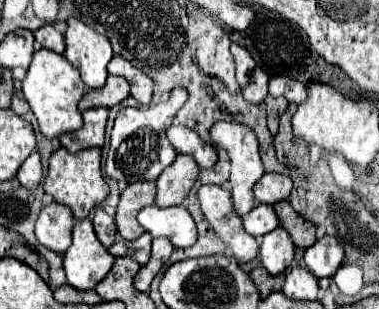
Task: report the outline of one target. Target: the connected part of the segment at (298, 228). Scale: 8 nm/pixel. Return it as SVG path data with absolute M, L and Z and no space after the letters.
M286 200L276 204L274 212L280 220L280 226L290 234L296 248L310 248L316 242L316 226L300 220L300 216L296 216L294 208Z

